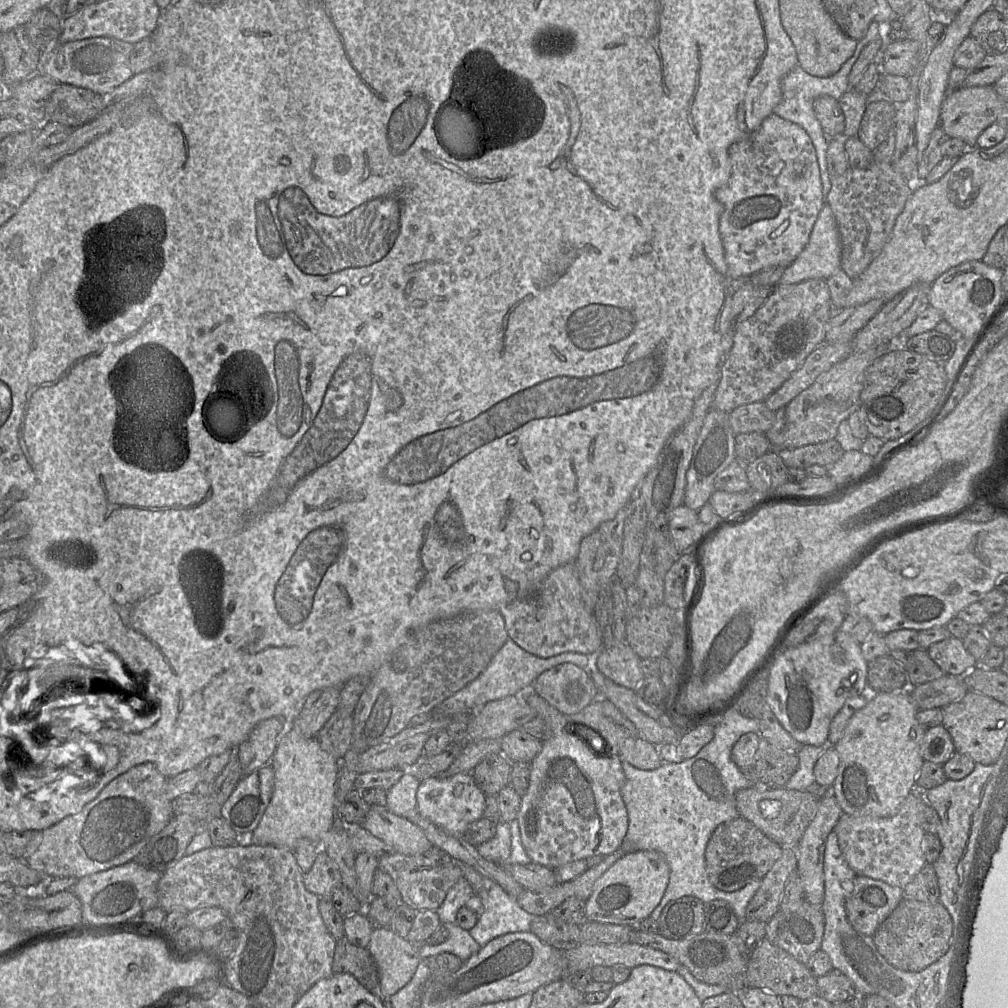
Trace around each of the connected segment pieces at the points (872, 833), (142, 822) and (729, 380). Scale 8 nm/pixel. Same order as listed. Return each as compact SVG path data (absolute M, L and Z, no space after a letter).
M914 788L893 817L855 817L842 813L834 831L840 850L856 875L881 880L902 889L914 878L927 863L922 850L925 832L920 825L925 805L922 791Z
M146 762L130 768L128 771L121 774L120 776L112 780L107 786L105 786L103 790L99 793L99 795L95 799L87 803L80 812L73 815L69 815L58 823L54 824L53 826L43 830L41 840L39 841L38 845L36 845L31 850L31 852L25 857L26 862L31 868L43 874L44 877L46 877L47 879L58 877L75 877L77 879L80 879L82 877L105 871L113 867L120 866L130 861L133 861L135 857L139 854L139 852L142 850L142 848L149 841L149 839L161 832L174 817L172 809L172 800L167 796L166 784L167 778L162 775L157 770L155 764L151 762Z
M824 279L777 284L765 303L735 332L714 394L713 409L730 413L739 406L769 397L824 343L826 327L834 312Z

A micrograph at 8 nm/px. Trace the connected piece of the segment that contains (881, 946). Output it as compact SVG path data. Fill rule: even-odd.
M904 897L872 937L876 949L890 965L903 971L919 972L947 952L952 919L939 901L924 903Z

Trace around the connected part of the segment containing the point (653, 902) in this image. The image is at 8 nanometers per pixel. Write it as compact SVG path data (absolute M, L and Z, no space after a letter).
M635 851L617 860L594 884L590 897L585 901L585 919L600 923L636 925L648 918L660 903L667 888L670 868L665 857L657 851Z

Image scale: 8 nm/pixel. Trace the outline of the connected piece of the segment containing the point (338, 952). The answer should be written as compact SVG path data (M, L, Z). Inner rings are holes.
M347 940L338 941L333 958L332 972L333 974L352 974L383 1004L390 998L381 989L378 967L368 948L353 945Z

